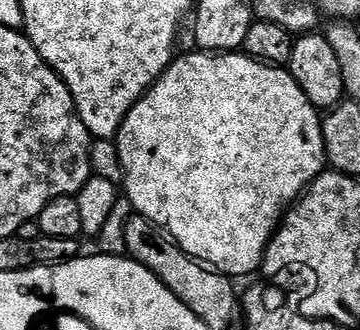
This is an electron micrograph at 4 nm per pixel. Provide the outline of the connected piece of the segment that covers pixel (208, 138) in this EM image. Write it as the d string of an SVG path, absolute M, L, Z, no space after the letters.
M241 51L218 54L192 52L186 57L178 56L161 74L158 81L153 83L153 87L138 99L135 107L131 107L127 119L123 119L121 130L115 138L122 170L125 173L123 193L124 196L125 193L129 196L130 203L137 208L134 210L140 216L164 229L189 257L216 269L218 273L223 273L230 279L238 279L237 277L245 277L248 273L253 273L256 269L258 272L262 268L265 248L281 224L283 214L322 173L326 172L325 144L321 130L323 117L307 99L307 95L303 95L299 83L295 83L288 68L266 65Z

